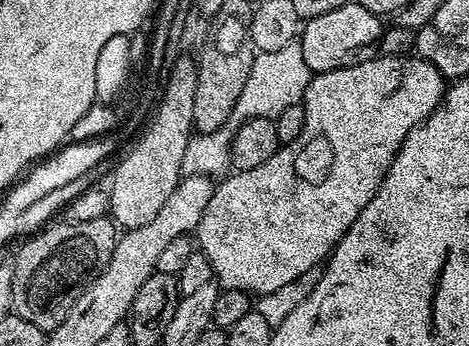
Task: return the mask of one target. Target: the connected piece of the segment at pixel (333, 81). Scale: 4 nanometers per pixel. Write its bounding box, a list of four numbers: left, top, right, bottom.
[196,54,447,296]

